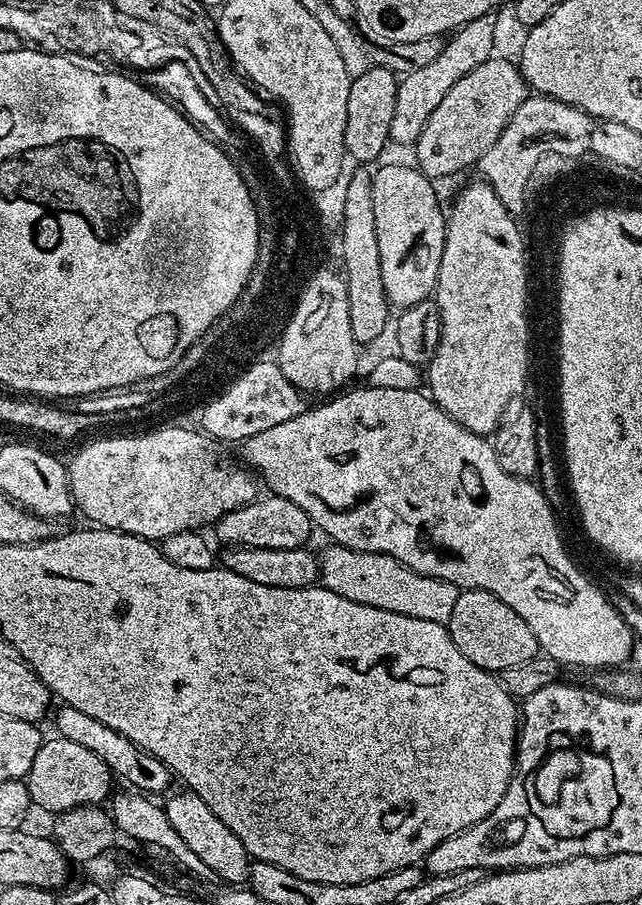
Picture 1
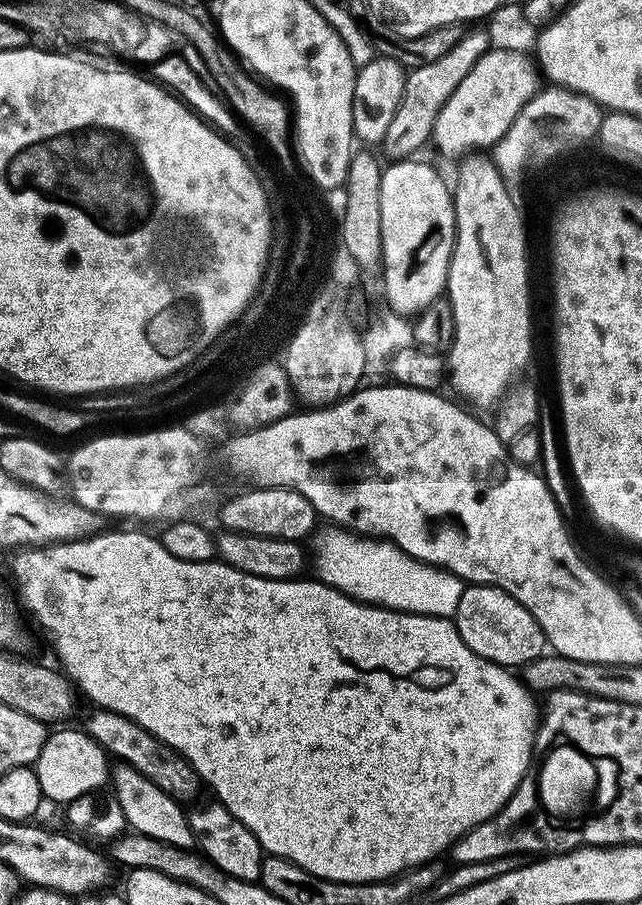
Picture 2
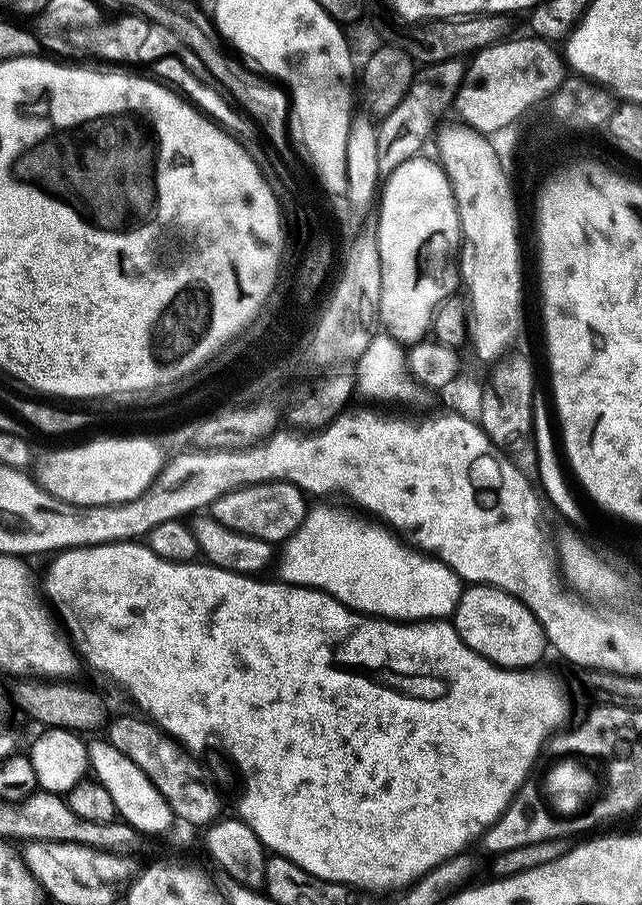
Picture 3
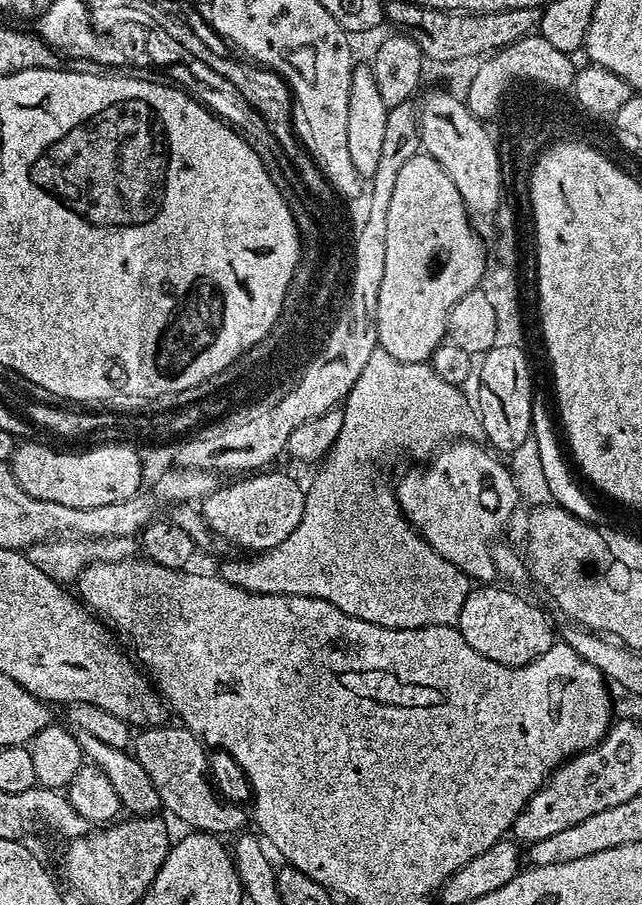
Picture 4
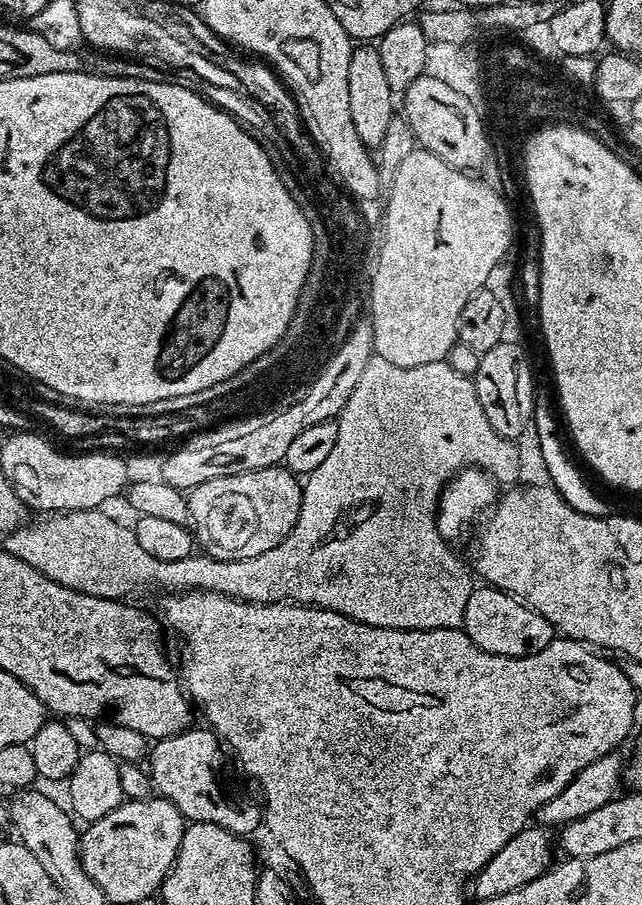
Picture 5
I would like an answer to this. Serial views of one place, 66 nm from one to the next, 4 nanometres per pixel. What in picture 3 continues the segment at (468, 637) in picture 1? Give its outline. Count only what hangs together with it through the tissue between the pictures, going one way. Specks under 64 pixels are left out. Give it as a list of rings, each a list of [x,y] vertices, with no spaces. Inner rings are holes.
[[[474,584],[465,587],[460,594],[460,601],[455,612],[450,617],[450,623],[456,627],[456,632],[482,658],[486,658],[491,664],[497,664],[499,668],[531,669],[544,656],[544,651],[549,651],[550,645],[538,618],[518,598],[506,594],[501,588],[492,588],[488,584]]]

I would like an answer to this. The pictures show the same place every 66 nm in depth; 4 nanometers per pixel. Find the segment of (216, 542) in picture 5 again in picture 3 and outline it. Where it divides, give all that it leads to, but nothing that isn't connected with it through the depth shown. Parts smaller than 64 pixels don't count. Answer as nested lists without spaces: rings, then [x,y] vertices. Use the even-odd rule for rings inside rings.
[[[274,480],[270,484],[255,483],[235,488],[233,492],[221,492],[210,505],[210,515],[235,532],[269,542],[283,542],[293,536],[296,527],[303,522],[310,507],[309,501],[304,500],[307,500],[305,493],[285,480]]]

